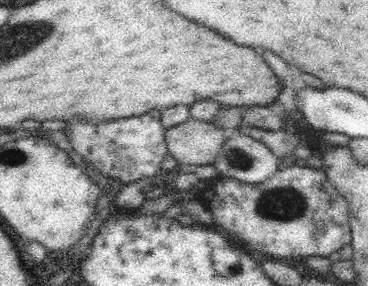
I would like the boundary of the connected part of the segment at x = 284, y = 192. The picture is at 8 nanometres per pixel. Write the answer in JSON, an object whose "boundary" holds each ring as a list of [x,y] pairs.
{"boundary":[[[293,165],[277,171],[271,179],[260,184],[249,185],[229,177],[215,177],[213,184],[195,199],[212,213],[212,222],[219,225],[225,233],[239,237],[249,249],[269,253],[275,257],[298,259],[307,256],[329,257],[352,241],[352,221],[347,201],[329,183],[326,172],[307,166]]]}

